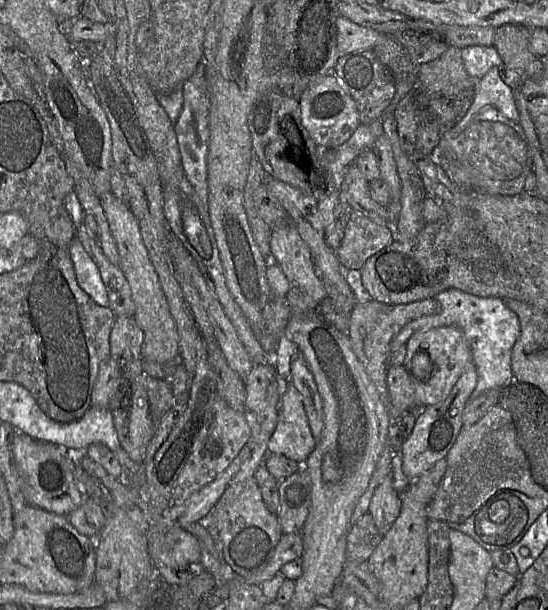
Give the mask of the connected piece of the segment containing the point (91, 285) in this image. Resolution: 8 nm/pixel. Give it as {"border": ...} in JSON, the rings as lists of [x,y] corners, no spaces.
{"border":[[[76,236],[70,243],[69,251],[79,286],[96,304],[109,307],[107,290],[99,268]]]}

